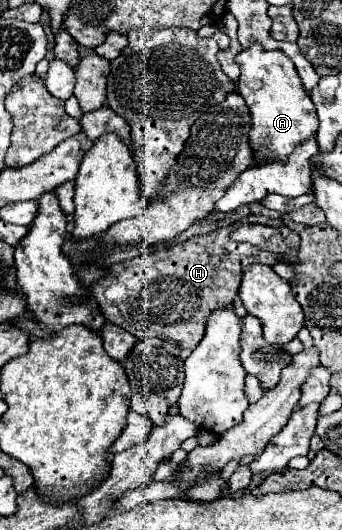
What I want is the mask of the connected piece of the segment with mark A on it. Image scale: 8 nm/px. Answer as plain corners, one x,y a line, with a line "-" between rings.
254,40
238,54
238,66
238,92
252,114
250,146
254,150
254,158
258,166
274,160
286,162
294,146
318,130
318,116
310,94
304,90
292,60
282,50
264,50
262,44

